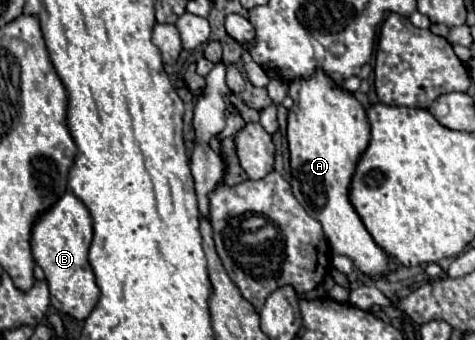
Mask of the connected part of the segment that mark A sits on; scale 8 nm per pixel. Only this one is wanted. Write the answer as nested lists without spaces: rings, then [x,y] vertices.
[[[321,70],[313,72],[307,78],[291,80],[289,96],[295,102],[293,108],[289,110],[289,124],[287,124],[287,140],[289,140],[289,150],[291,150],[291,176],[293,176],[291,186],[293,186],[295,198],[315,220],[321,222],[333,254],[349,256],[353,260],[353,264],[365,274],[383,274],[389,264],[389,258],[373,242],[371,234],[365,230],[361,218],[357,216],[355,208],[351,206],[351,202],[347,198],[349,180],[355,170],[355,164],[357,164],[361,152],[369,144],[369,120],[367,120],[367,114],[365,114],[361,102],[351,92],[341,88],[335,80],[329,80],[329,76]]]

